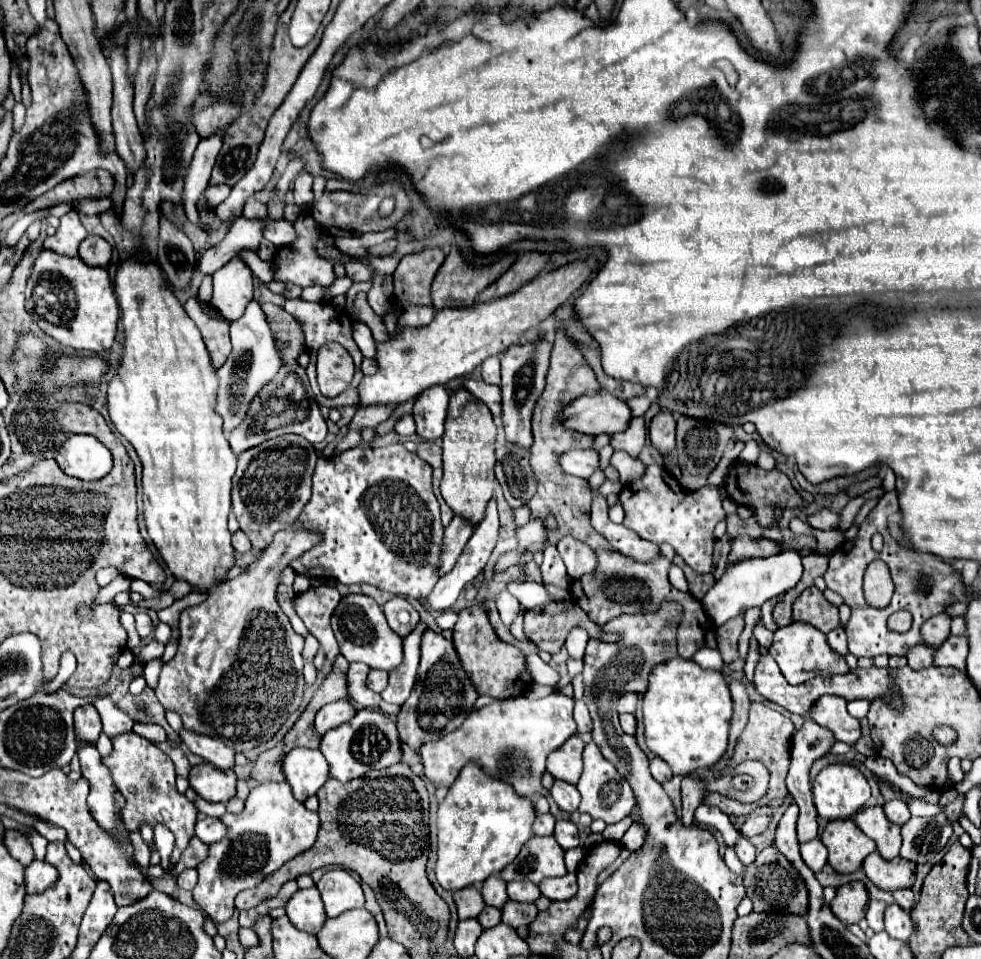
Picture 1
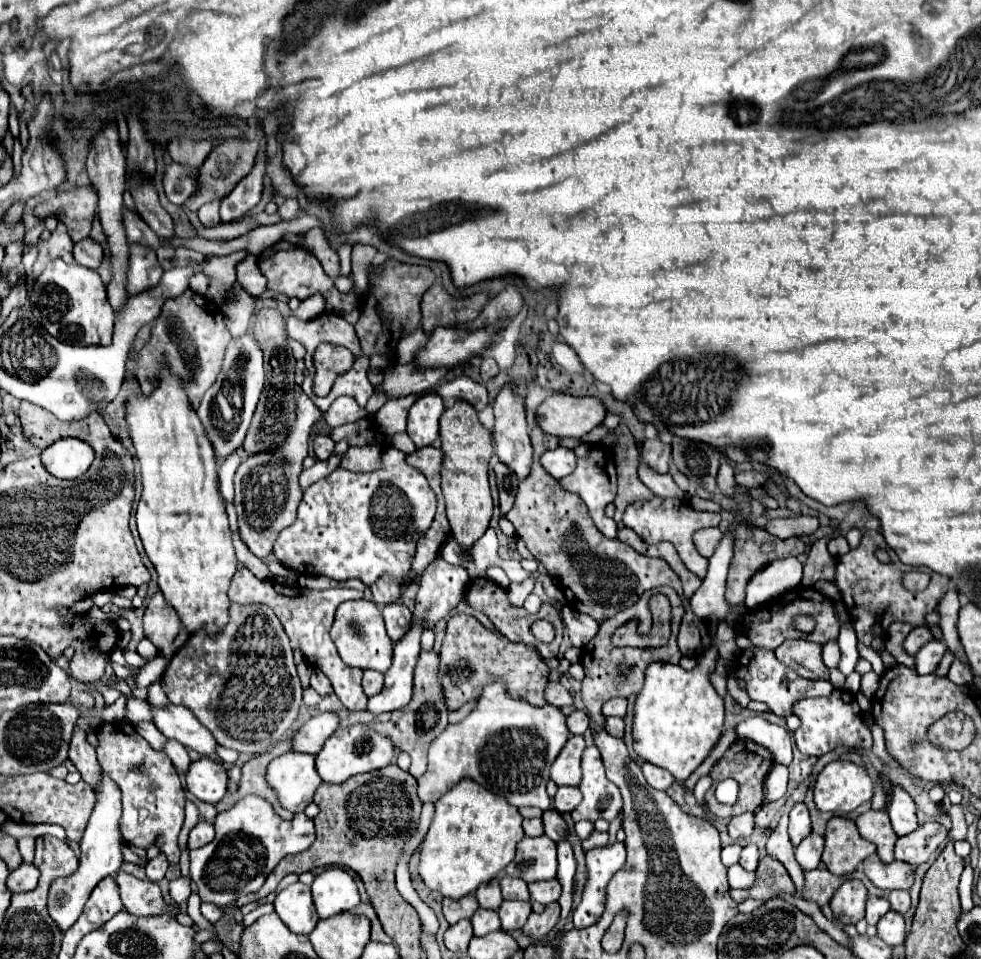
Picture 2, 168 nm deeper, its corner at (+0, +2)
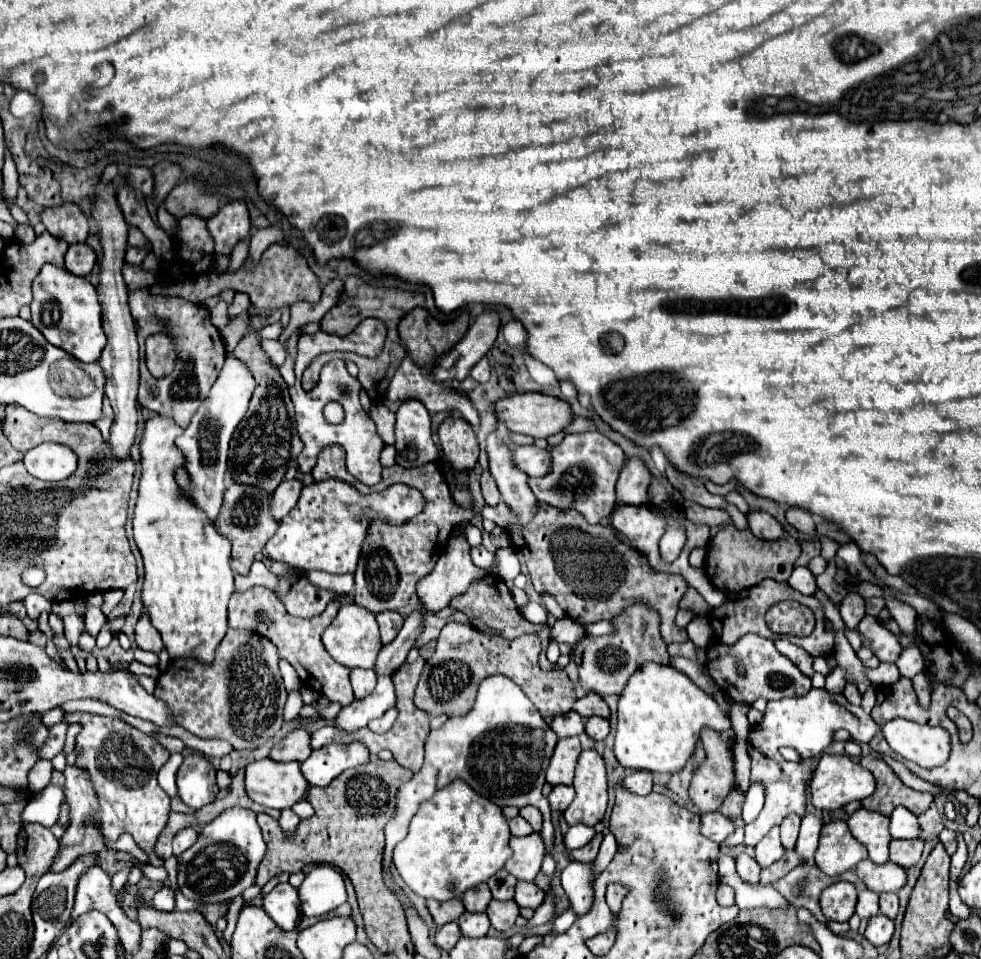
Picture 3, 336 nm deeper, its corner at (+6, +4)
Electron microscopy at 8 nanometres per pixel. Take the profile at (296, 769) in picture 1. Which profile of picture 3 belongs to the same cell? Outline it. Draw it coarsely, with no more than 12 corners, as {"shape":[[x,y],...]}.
{"shape":[[297,761],[245,767],[249,799],[279,811],[307,785]]}

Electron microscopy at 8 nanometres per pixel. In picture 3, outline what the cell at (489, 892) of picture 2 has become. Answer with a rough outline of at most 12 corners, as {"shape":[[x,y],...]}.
{"shape":[[483,883],[465,891],[463,905],[469,913],[487,909],[491,891]]}

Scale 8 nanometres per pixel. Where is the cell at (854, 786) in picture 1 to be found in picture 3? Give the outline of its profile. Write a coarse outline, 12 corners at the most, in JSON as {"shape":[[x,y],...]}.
{"shape":[[823,753],[811,779],[821,811],[875,791],[871,771],[847,755]]}

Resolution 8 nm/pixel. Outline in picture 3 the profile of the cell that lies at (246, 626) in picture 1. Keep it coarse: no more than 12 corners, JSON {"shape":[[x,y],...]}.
{"shape":[[229,629],[173,659],[155,697],[201,739],[257,749],[283,727],[271,641]]}

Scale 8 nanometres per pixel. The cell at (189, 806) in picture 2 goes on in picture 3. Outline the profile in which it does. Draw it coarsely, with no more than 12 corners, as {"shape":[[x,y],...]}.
{"shape":[[175,856],[165,860],[164,868],[172,888],[180,891],[177,883],[178,861]]}

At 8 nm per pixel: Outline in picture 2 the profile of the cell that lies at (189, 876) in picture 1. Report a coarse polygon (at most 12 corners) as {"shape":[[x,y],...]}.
{"shape":[[181,875],[171,881],[169,893],[175,905],[191,895],[191,879]]}

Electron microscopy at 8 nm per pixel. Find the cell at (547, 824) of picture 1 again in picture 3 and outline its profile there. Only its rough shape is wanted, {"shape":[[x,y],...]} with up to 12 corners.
{"shape":[[523,817],[509,819],[511,835],[523,837],[533,833]]}

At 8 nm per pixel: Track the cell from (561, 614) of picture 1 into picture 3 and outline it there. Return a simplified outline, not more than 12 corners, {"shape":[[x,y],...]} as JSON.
{"shape":[[487,573],[473,581],[451,609],[485,633],[517,639],[535,633],[545,657],[549,627],[529,623],[505,581]]}

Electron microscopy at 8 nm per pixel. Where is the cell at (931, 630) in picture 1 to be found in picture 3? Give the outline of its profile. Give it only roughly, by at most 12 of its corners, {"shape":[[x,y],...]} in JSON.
{"shape":[[865,615],[857,629],[881,663],[901,655],[895,637],[875,617]]}

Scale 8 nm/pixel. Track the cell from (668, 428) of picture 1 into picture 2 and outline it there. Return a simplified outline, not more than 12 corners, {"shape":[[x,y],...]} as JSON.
{"shape":[[645,439],[641,459],[659,473],[669,471],[671,445]]}

